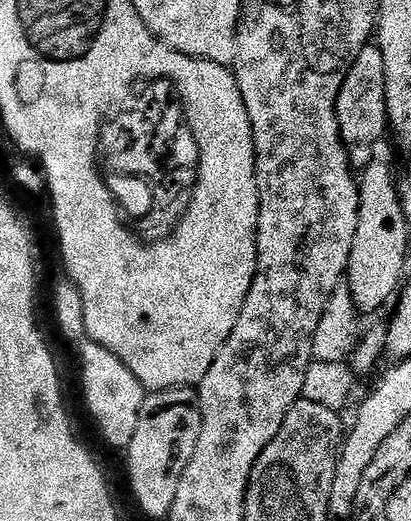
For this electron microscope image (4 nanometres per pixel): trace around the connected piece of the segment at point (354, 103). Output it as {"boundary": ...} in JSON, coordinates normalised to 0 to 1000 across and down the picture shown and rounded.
{"boundary":[[[891,88],[871,100],[864,119],[839,140],[839,155],[820,190],[820,232],[825,257],[839,284],[849,290],[849,311],[876,326],[903,311],[903,288],[912,273],[939,267],[946,221],[937,194],[937,136],[932,104],[915,88]]]}

